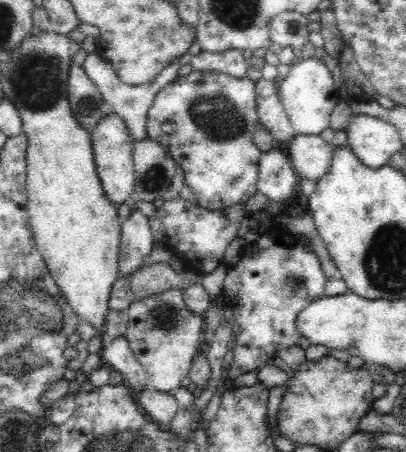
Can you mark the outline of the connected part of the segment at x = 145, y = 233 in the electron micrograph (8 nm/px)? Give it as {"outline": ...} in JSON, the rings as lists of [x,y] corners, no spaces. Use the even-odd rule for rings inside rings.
{"outline":[[[131,209],[130,213],[121,226],[120,249],[118,252],[118,274],[128,277],[135,270],[139,270],[141,266],[148,263],[148,257],[153,250],[153,234],[149,227],[149,217],[147,217],[139,209]]]}

